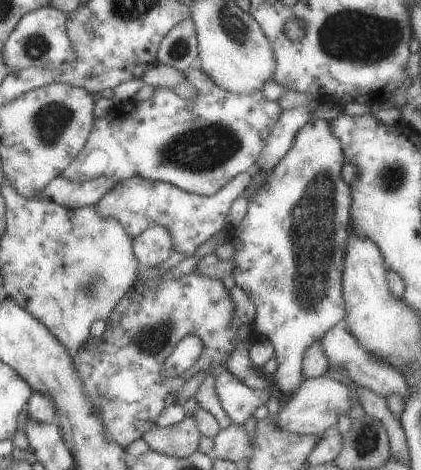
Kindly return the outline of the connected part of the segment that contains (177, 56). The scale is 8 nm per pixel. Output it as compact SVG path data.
M188 17L164 33L158 42L155 60L180 71L198 66L197 38L193 22Z

